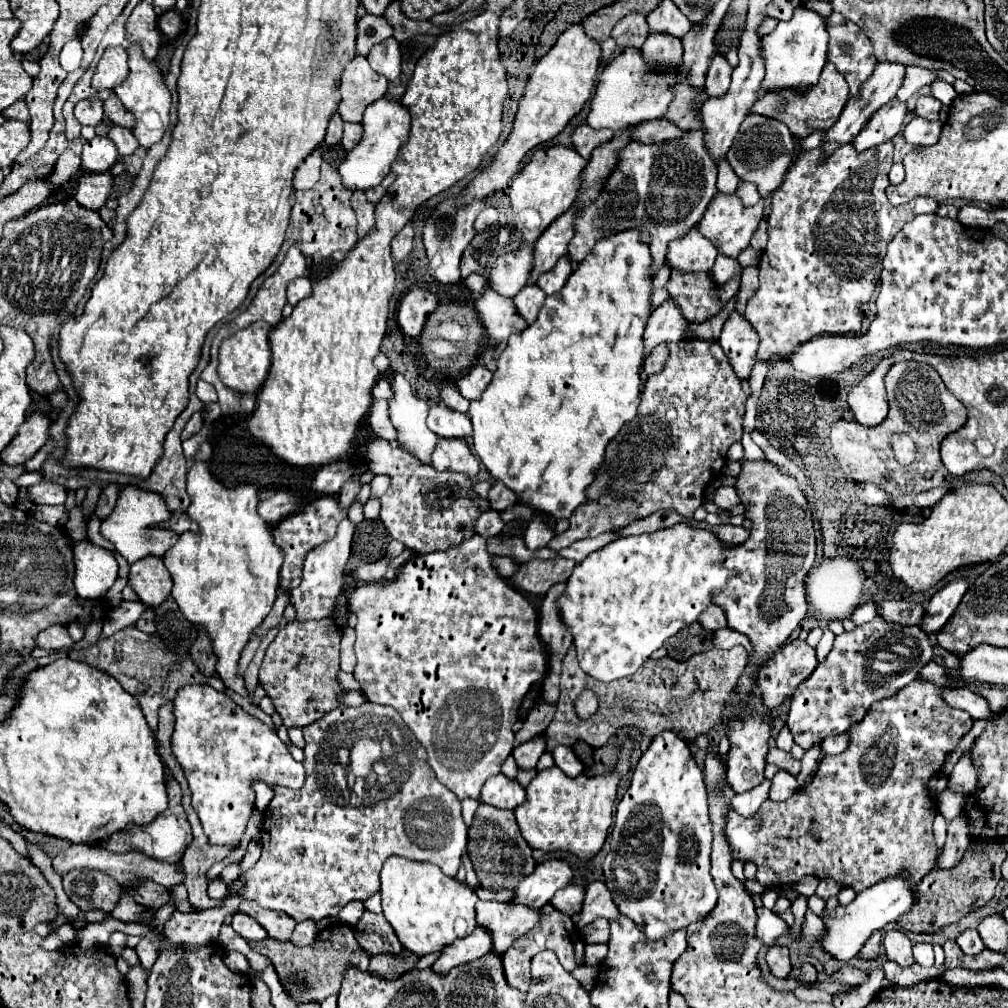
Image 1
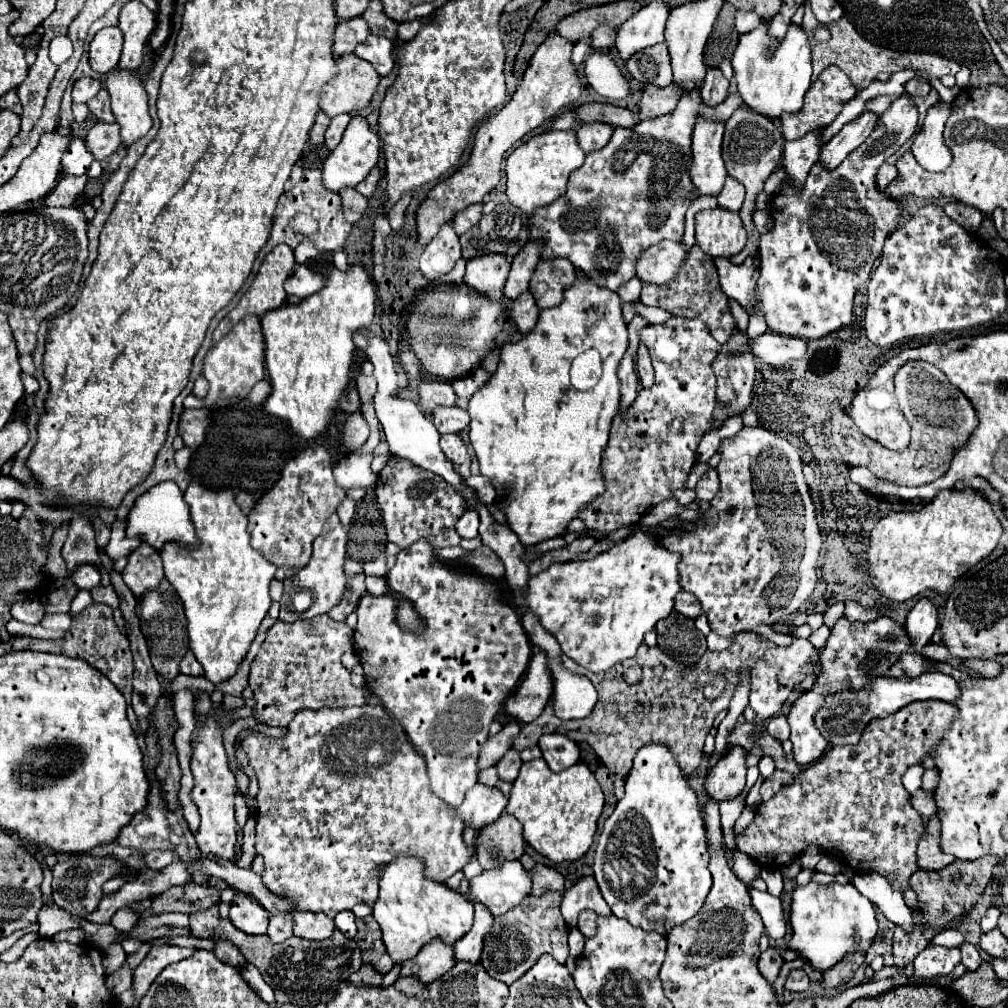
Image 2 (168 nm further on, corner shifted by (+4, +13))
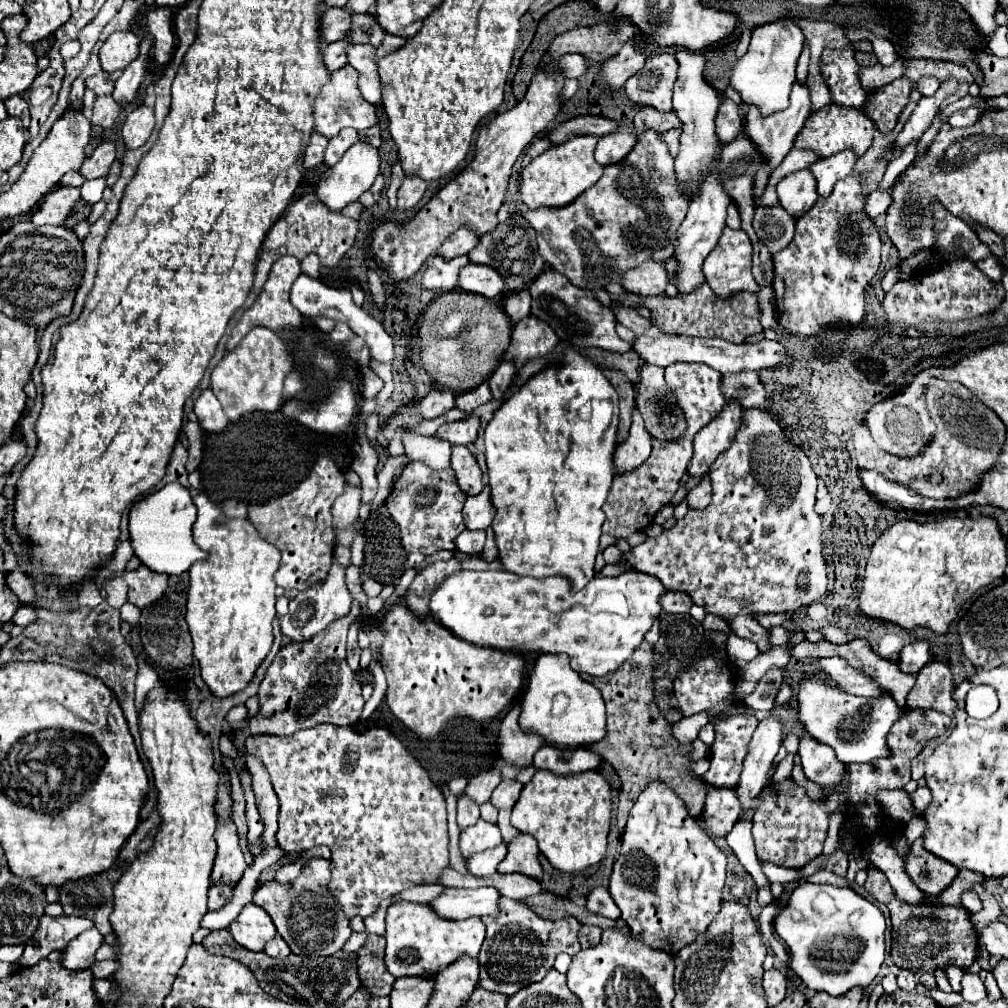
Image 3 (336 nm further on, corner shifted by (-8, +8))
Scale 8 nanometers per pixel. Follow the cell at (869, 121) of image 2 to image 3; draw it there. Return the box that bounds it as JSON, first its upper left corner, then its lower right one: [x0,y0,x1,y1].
[808,150,856,198]

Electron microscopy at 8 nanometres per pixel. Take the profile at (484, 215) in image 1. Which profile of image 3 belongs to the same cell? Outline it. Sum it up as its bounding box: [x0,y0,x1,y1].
[436,228,478,260]

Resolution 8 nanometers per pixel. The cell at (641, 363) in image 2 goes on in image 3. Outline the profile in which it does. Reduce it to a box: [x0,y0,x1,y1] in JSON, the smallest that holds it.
[636,364,686,440]

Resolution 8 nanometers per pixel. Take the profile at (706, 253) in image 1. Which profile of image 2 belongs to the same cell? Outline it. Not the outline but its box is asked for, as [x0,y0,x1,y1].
[636,241,688,285]

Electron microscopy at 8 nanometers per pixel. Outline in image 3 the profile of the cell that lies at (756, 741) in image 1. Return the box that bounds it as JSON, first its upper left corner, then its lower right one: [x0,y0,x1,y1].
[702,788,740,838]

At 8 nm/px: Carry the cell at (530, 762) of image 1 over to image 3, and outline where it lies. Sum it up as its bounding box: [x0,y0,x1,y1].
[490,780,522,810]

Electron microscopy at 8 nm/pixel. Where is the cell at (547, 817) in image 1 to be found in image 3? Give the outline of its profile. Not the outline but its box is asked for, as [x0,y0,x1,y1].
[510,770,612,872]

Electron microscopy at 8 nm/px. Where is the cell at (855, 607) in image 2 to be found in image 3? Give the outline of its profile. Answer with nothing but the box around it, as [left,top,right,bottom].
[818,626,848,644]

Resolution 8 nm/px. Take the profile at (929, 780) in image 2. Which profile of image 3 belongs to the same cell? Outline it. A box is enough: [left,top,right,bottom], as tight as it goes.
[910,786,932,814]

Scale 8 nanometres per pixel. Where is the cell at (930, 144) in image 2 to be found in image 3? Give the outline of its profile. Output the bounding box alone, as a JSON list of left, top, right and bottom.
[948,108,982,128]

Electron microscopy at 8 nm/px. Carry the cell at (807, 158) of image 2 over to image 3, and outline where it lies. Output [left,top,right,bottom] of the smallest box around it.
[776,168,818,220]

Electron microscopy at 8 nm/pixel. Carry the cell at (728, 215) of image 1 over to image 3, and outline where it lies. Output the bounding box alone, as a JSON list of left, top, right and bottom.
[704,228,758,298]

